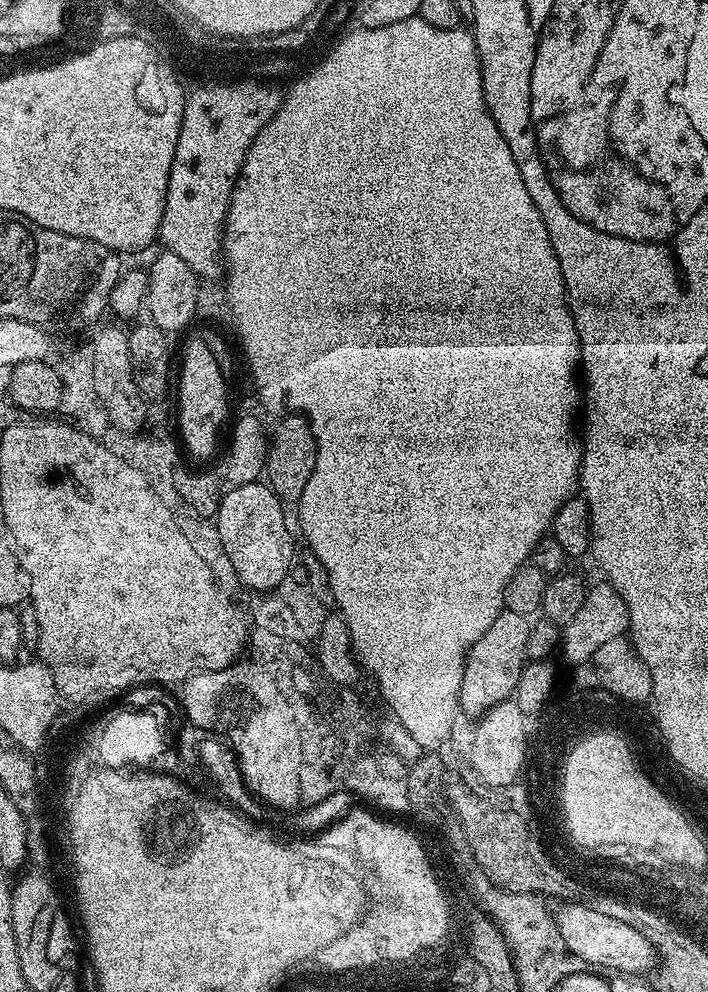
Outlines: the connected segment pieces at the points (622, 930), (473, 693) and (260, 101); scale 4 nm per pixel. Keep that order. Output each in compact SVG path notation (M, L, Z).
M576 902L565 903L568 909L566 921L562 922L565 935L572 954L579 956L583 963L588 966L601 966L607 964L615 971L624 973L647 974L658 960L658 953L653 947L652 941L644 937L632 925L619 920L611 911L599 912L588 904Z
M501 616L500 620L494 621L490 630L474 642L474 646L468 651L468 656L464 660L464 673L462 674L462 686L460 694L460 710L465 717L479 718L485 716L490 709L498 706L504 700L509 700L508 690L515 684L516 674L519 672L520 660L523 655L525 640L525 624L520 616Z
M259 79L254 80L236 80L233 84L212 84L209 88L200 88L197 92L189 91L184 101L184 113L182 114L182 130L178 134L178 150L174 150L174 158L170 166L170 182L166 190L166 206L162 214L162 222L160 223L159 243L165 249L174 254L178 254L178 258L182 258L182 262L186 262L186 266L190 266L190 270L194 270L194 274L200 277L201 281L208 282L221 275L222 272L222 241L224 239L224 219L228 216L228 207L230 206L230 198L232 191L236 185L236 179L240 177L240 171L244 165L246 154L250 150L250 146L256 140L256 128L260 128L260 124L264 124L264 120L268 120L268 116L272 116L272 108L276 108L276 92L270 92L271 83L261 82Z

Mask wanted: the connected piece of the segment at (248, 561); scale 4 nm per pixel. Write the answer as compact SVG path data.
M232 486L221 495L219 511L221 535L240 575L246 577L248 584L255 584L256 587L276 584L288 567L291 548L280 508L277 508L272 494L264 491L264 488Z

